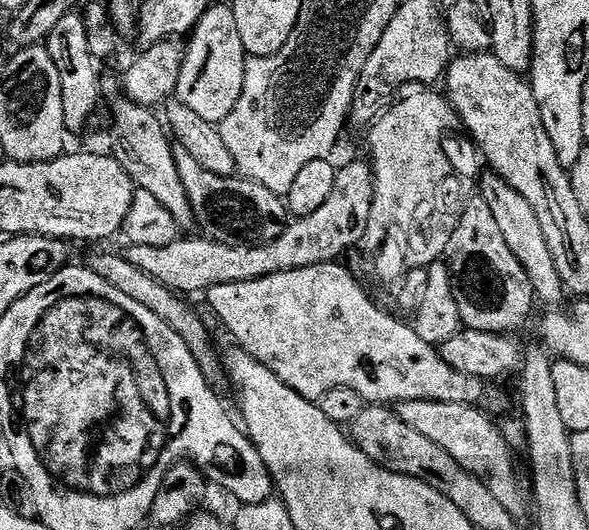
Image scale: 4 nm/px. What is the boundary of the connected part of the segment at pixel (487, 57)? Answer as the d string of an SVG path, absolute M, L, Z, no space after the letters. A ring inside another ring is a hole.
M483 51L458 56L451 60L444 74L444 86L446 85L444 93L452 108L458 113L465 131L467 129L474 136L475 143L482 148L488 163L486 165L532 205L540 225L550 225L550 221L558 225L558 217L550 213L550 201L546 201L546 189L542 189L542 181L550 181L550 177L562 177L567 170L554 173L554 169L560 168L562 164L556 159L556 147L552 147L552 139L548 139L548 131L544 131L540 107L536 103L536 95L530 88L529 80L525 76L508 71L500 63L500 59L494 57L493 52Z

